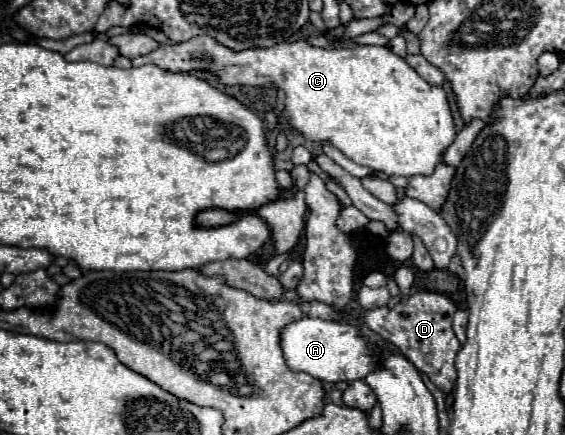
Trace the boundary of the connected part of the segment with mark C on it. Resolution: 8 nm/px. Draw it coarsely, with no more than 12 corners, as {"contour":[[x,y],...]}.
{"contour":[[210,36],[132,60],[274,84],[290,124],[356,164],[432,174],[446,90],[388,46]]}

